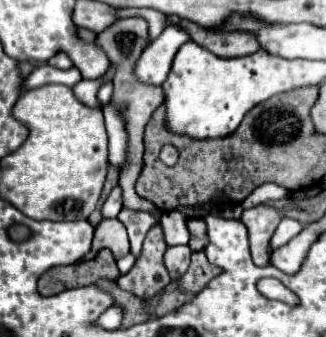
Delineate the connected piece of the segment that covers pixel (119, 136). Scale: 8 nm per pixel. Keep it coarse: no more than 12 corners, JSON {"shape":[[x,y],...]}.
{"shape":[[104,105],[108,159],[118,169],[126,155],[124,119]]}

